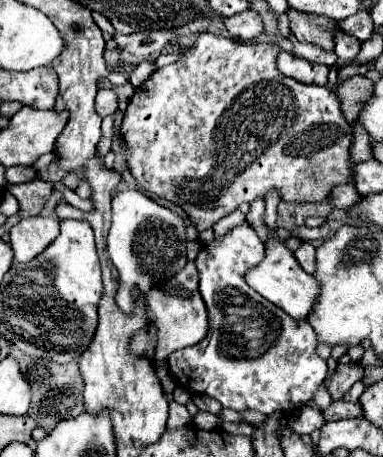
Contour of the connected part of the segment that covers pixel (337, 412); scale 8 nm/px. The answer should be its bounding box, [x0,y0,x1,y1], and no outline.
[323,401,363,421]

